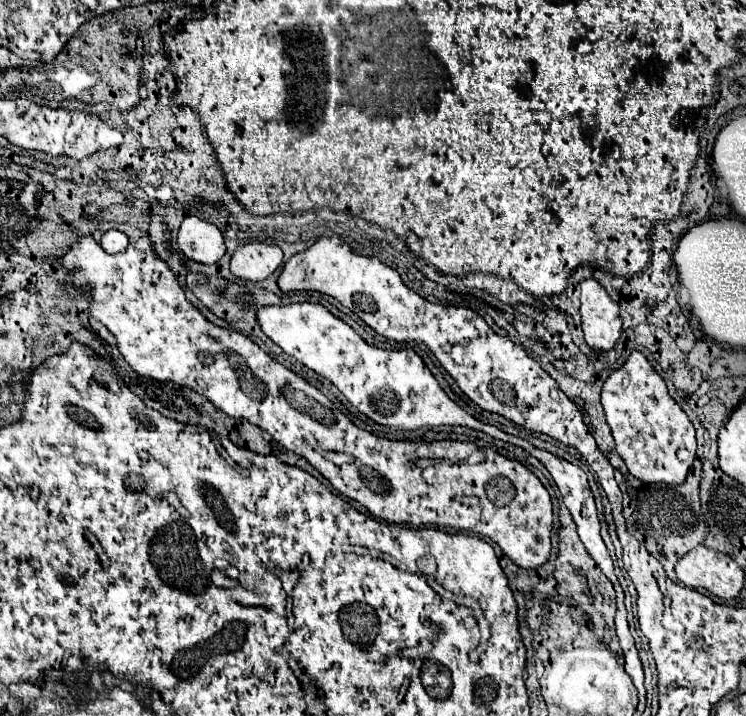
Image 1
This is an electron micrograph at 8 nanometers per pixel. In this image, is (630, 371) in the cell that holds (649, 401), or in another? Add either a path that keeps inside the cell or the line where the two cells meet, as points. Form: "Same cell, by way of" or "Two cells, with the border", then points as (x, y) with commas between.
Same cell, by way of (647, 401)

